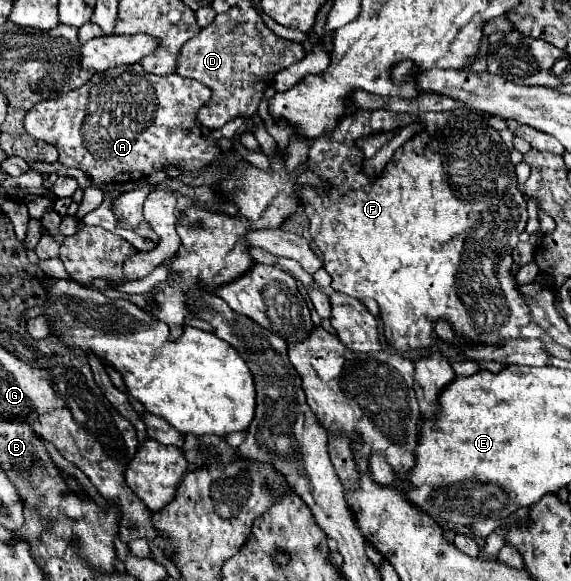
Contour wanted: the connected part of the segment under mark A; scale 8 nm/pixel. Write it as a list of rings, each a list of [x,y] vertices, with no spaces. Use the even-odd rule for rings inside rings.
[[[136,63],[130,75],[126,75],[126,67],[108,69],[104,73],[92,75],[82,87],[66,95],[38,103],[36,107],[32,107],[32,111],[26,113],[24,127],[32,137],[54,143],[60,153],[58,161],[66,167],[76,167],[86,173],[92,185],[118,183],[118,179],[114,177],[122,175],[126,175],[128,181],[138,181],[140,177],[148,177],[152,173],[162,171],[166,163],[178,163],[178,167],[182,167],[184,171],[198,171],[222,153],[216,141],[206,141],[202,137],[202,131],[196,123],[196,113],[210,99],[210,95],[212,91],[194,79],[186,79],[178,73],[166,77],[150,73],[148,77],[142,65]]]

